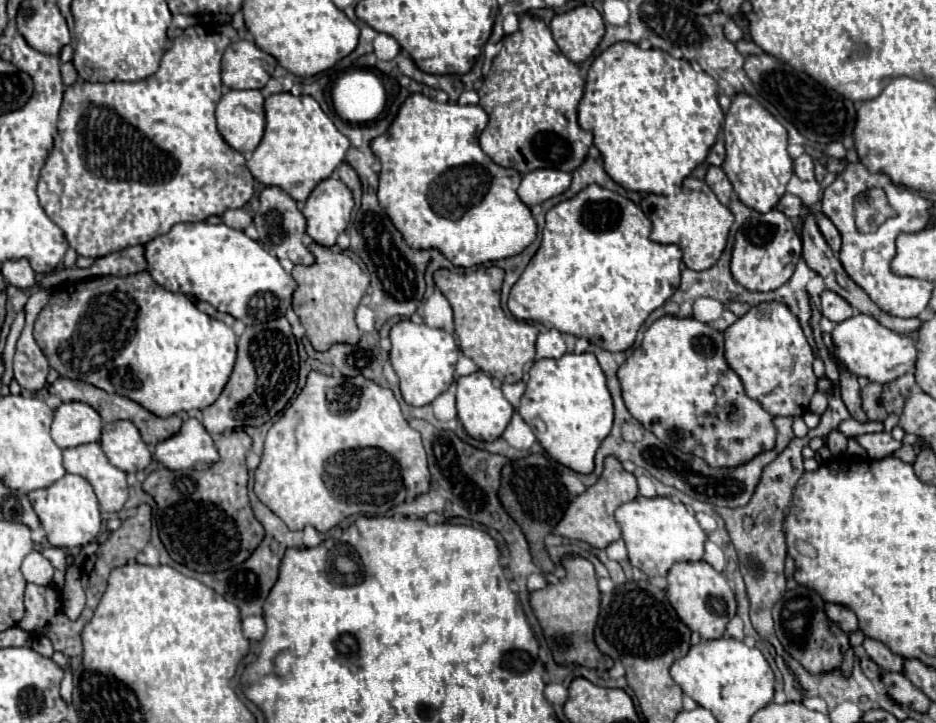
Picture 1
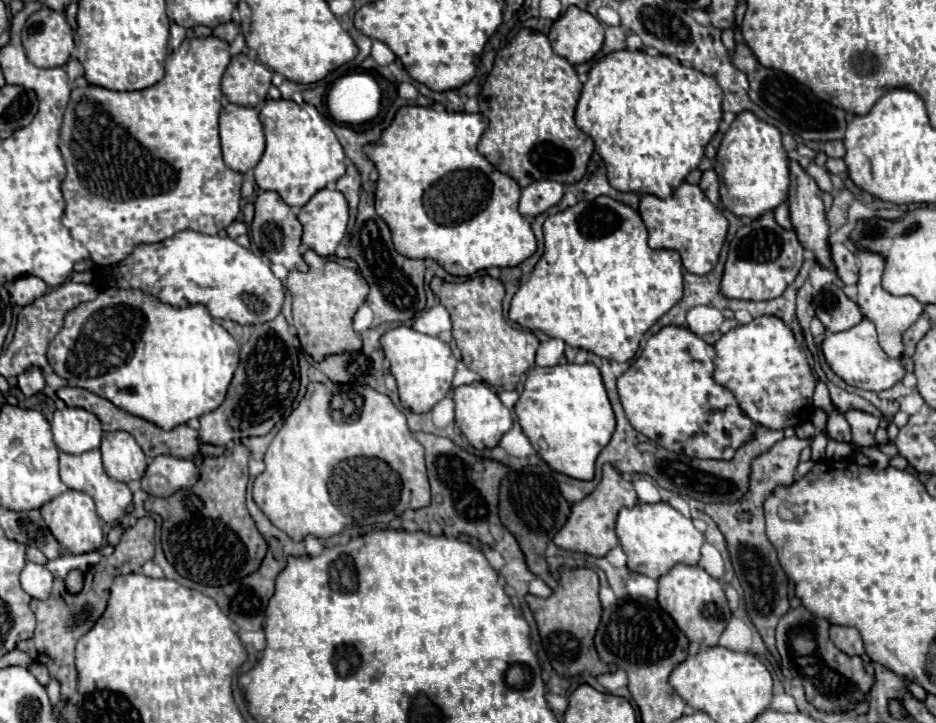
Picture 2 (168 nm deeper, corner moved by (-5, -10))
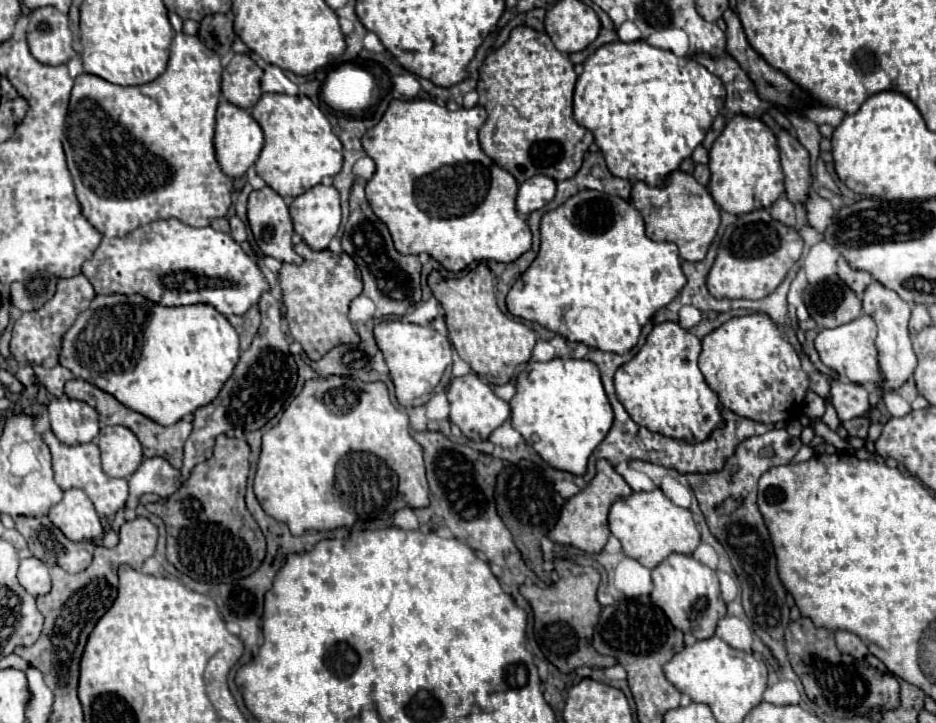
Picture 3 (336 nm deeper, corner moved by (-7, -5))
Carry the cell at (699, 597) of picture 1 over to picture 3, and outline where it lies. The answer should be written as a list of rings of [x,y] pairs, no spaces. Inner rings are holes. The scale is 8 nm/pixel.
[[[672,553],[658,567],[652,569],[652,581],[652,601],[666,613],[676,629],[692,633],[696,639],[710,639],[716,631],[718,621],[726,617],[726,603],[720,595],[716,571],[692,559],[692,555]]]

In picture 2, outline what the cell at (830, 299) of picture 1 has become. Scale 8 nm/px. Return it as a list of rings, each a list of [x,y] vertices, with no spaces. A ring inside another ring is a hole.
[[[842,282],[824,286],[812,300],[814,316],[824,324],[828,332],[842,332],[856,326],[864,316],[854,300],[844,294]]]

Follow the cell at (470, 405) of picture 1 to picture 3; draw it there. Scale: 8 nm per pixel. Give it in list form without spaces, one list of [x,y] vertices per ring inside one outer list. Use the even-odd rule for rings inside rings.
[[[476,373],[456,377],[456,379],[452,379],[452,383],[446,389],[446,395],[450,401],[450,421],[454,425],[458,425],[458,429],[462,431],[464,437],[468,437],[472,441],[486,441],[492,435],[492,431],[496,431],[502,423],[506,423],[510,419],[510,405],[506,401],[510,401],[514,397],[514,393],[516,393],[514,383],[498,385],[492,391],[490,385],[484,383]]]

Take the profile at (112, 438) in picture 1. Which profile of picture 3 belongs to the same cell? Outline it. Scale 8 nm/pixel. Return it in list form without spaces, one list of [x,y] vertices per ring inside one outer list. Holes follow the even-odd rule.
[[[102,427],[98,447],[102,451],[102,469],[110,477],[128,479],[144,461],[142,445],[128,427]]]

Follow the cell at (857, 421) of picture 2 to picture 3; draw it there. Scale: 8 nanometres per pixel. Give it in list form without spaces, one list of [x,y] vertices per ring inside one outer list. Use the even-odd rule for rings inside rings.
[[[836,379],[832,381],[830,393],[832,393],[832,405],[842,421],[862,417],[870,409],[868,391],[862,385],[850,383],[846,379]]]

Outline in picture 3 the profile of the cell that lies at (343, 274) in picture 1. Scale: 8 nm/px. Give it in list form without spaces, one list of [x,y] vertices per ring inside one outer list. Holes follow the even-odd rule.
[[[300,243],[294,249],[304,259],[304,263],[282,263],[280,269],[280,287],[284,293],[286,319],[290,323],[290,333],[294,341],[302,345],[312,361],[324,357],[336,345],[360,343],[360,337],[348,319],[350,303],[362,293],[362,279],[358,275],[356,263],[350,257],[346,257],[344,263],[340,255],[334,255],[328,249],[314,251],[306,243]]]

